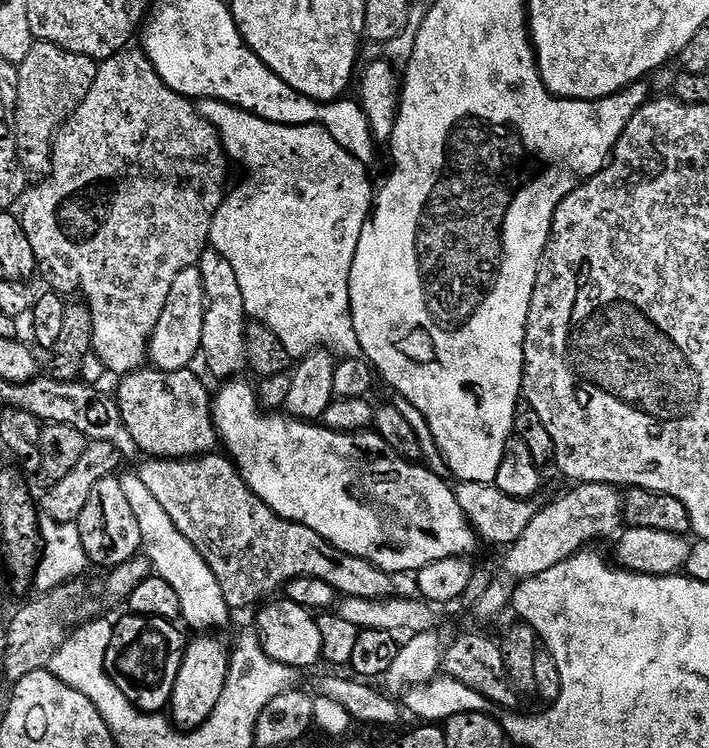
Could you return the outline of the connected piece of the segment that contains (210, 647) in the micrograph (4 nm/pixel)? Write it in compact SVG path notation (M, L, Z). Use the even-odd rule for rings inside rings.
M200 634L195 637L197 640L187 641L182 666L174 682L170 705L170 719L177 729L191 730L202 726L208 721L210 714L214 714L218 698L222 698L222 690L226 686L228 677L230 648L214 637L212 634Z

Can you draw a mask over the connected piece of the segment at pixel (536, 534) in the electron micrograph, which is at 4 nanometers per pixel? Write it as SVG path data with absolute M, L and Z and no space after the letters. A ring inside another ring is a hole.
M577 483L553 504L541 507L530 526L522 530L522 538L507 545L504 572L512 582L528 580L550 570L550 566L558 566L558 562L564 562L577 552L595 545L592 544L595 540L610 535L612 531L615 533L621 524L622 496L613 485Z

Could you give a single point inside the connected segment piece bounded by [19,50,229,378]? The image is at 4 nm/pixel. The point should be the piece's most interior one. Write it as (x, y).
(137, 175)

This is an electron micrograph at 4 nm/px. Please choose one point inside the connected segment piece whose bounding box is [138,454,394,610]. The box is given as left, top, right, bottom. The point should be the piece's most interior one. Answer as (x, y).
(252, 552)

